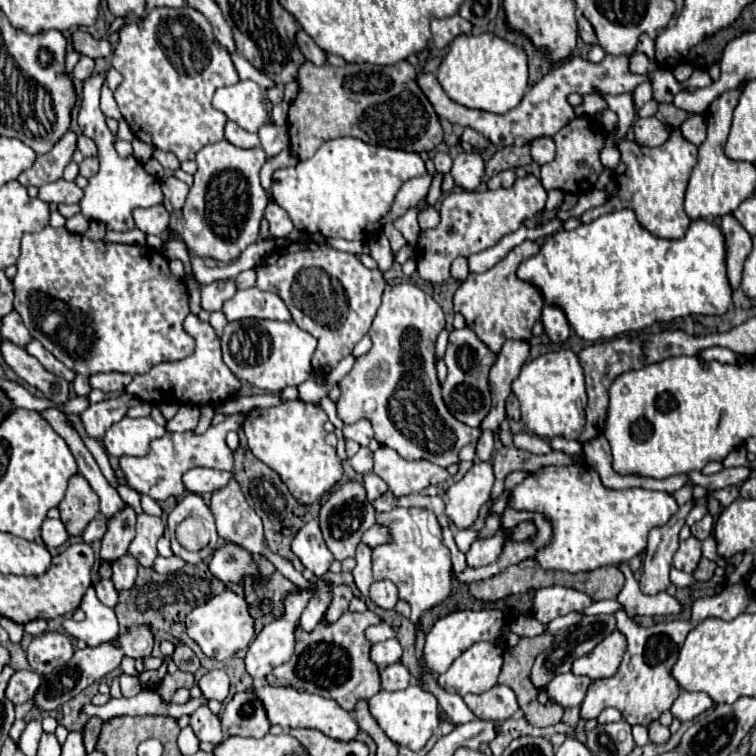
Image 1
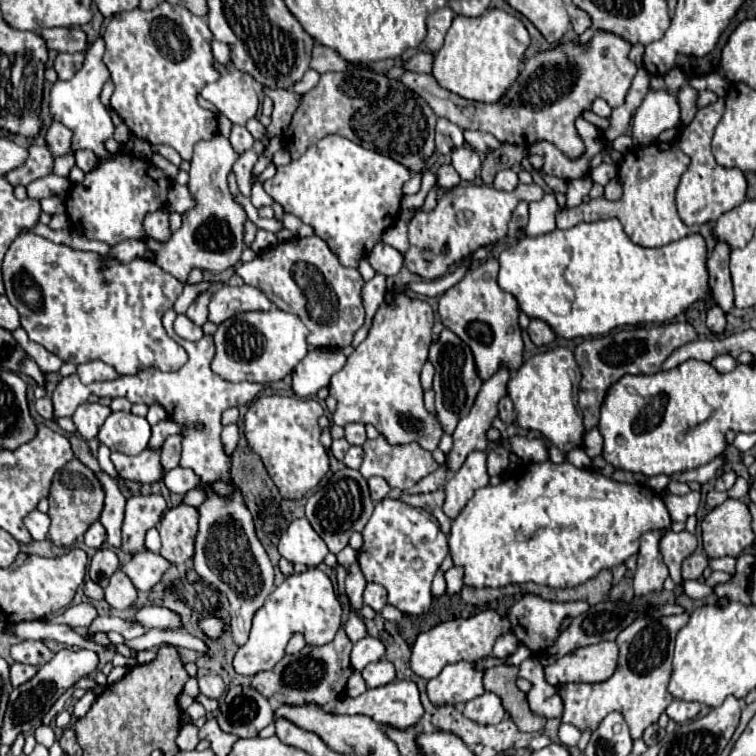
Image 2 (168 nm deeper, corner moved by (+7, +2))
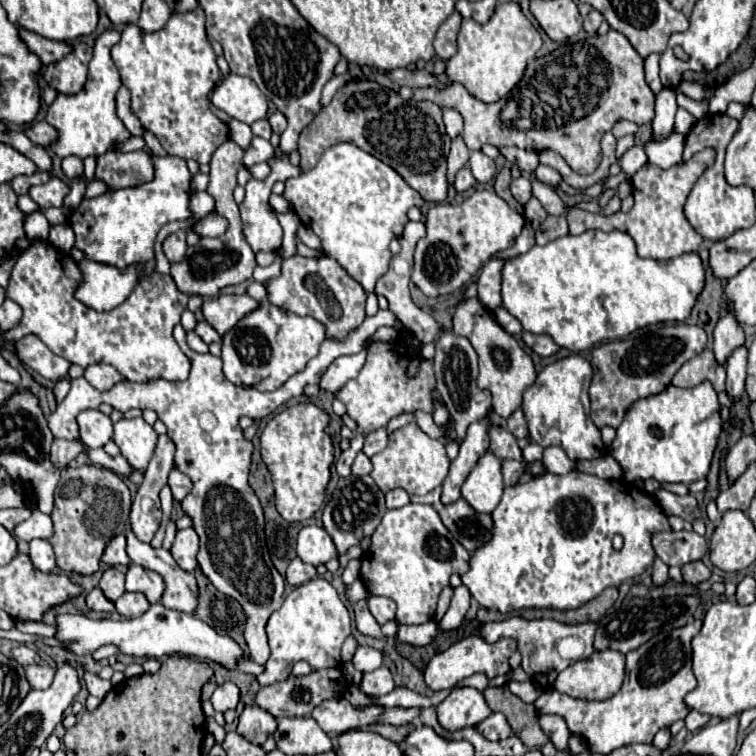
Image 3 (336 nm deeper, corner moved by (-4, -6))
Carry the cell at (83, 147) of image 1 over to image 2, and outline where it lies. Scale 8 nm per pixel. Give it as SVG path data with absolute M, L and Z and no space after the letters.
M53 122L45 134L45 146L53 156L71 154L71 130L59 122Z

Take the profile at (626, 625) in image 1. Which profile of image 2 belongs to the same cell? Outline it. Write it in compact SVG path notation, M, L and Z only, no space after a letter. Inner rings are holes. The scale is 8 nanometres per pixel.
M689 614L675 616L643 616L627 626L617 636L619 646L619 664L615 674L607 682L599 684L561 684L559 696L563 700L563 716L561 722L577 726L581 732L597 728L601 720L609 712L619 712L631 732L631 738L637 740L645 732L647 726L655 724L665 708L671 704L673 696L667 692L667 684L673 672L673 646L675 634L689 622ZM641 634L641 638L639 638Z

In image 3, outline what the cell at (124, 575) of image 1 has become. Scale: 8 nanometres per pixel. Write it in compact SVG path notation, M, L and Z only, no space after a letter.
M126 592L116 600L116 610L124 618L136 618L150 608L150 602L140 592Z

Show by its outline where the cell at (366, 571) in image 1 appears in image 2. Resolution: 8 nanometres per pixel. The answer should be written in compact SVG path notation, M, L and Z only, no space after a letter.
M355 562L355 564L351 564L349 566L349 570L351 570L351 574L347 576L347 580L345 580L345 592L347 592L347 596L349 596L349 604L351 604L351 608L355 610L355 612L359 612L361 610L361 606L363 606L363 590L365 590L365 578L363 578L363 572L361 572L361 568L359 568L359 564Z

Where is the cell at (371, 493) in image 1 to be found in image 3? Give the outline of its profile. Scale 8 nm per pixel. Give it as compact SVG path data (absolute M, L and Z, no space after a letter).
M394 488L394 490L386 492L386 506L388 508L402 508L408 502L410 502L410 496L402 488Z

